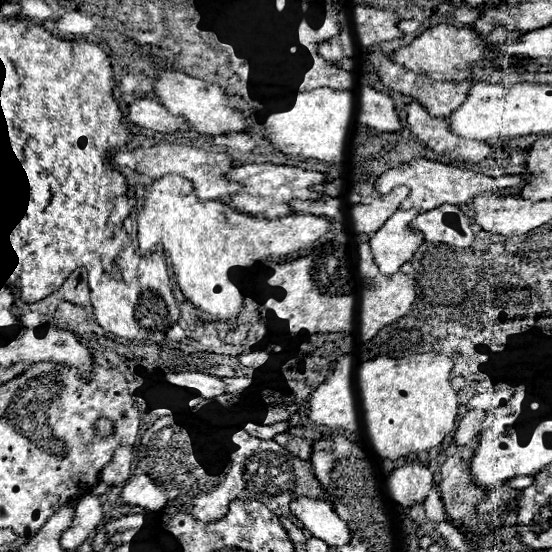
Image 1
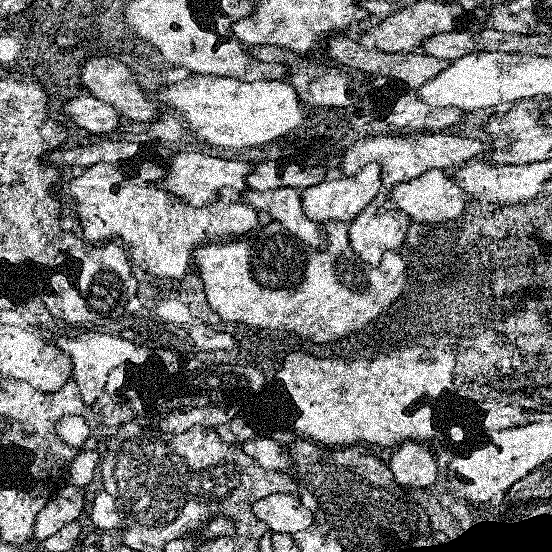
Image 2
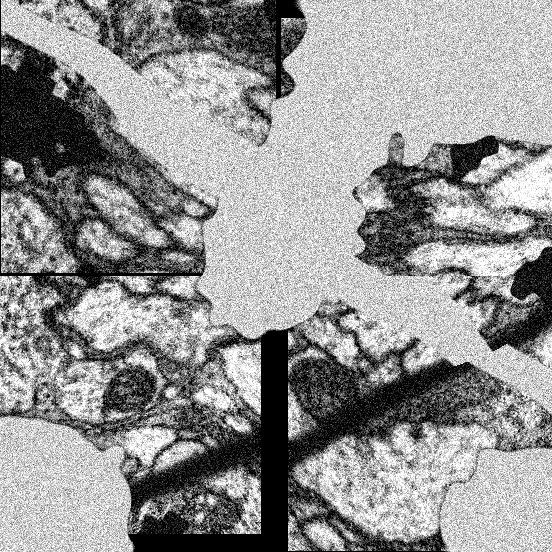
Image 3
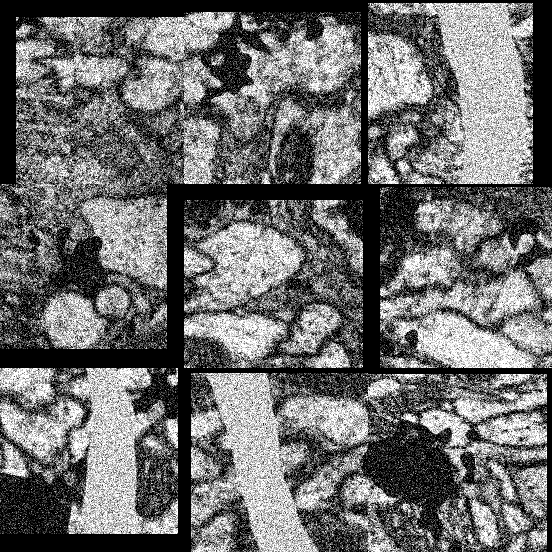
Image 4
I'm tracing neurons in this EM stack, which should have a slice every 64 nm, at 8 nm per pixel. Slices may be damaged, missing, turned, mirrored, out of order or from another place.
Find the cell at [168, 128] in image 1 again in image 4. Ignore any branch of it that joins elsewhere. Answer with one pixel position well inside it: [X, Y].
[336, 358]

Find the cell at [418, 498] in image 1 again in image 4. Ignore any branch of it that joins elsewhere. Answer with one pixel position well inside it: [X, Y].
[113, 302]

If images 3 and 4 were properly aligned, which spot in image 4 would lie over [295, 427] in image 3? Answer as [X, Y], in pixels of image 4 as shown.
[171, 529]

